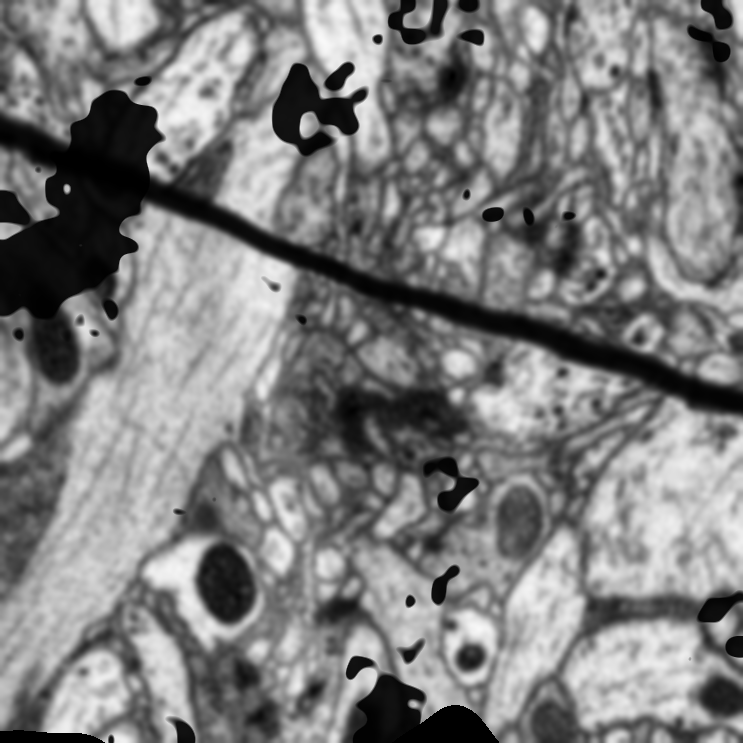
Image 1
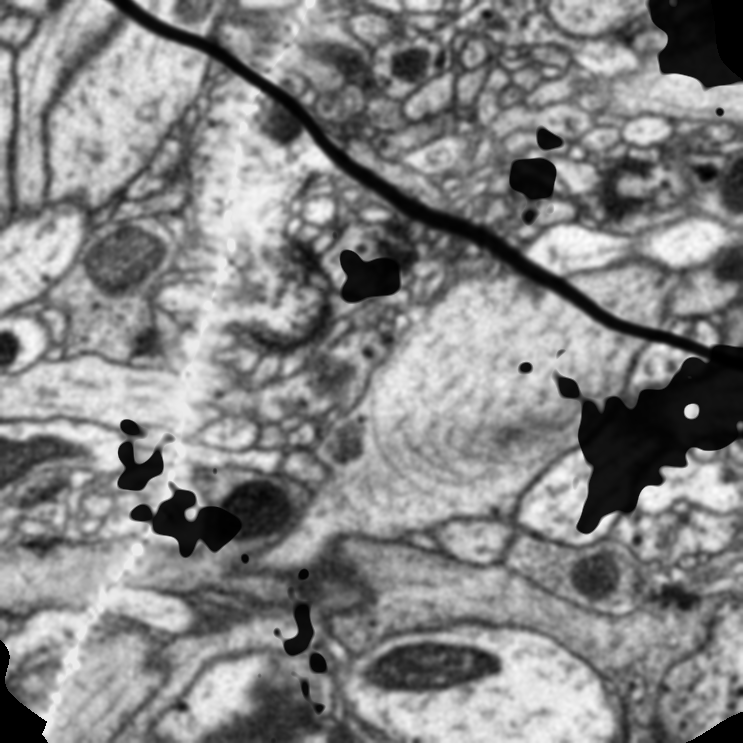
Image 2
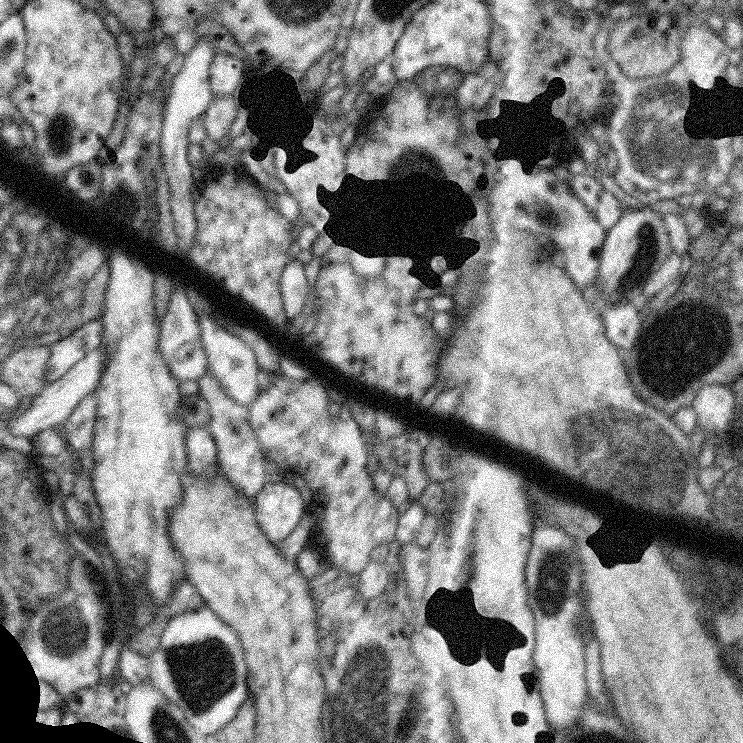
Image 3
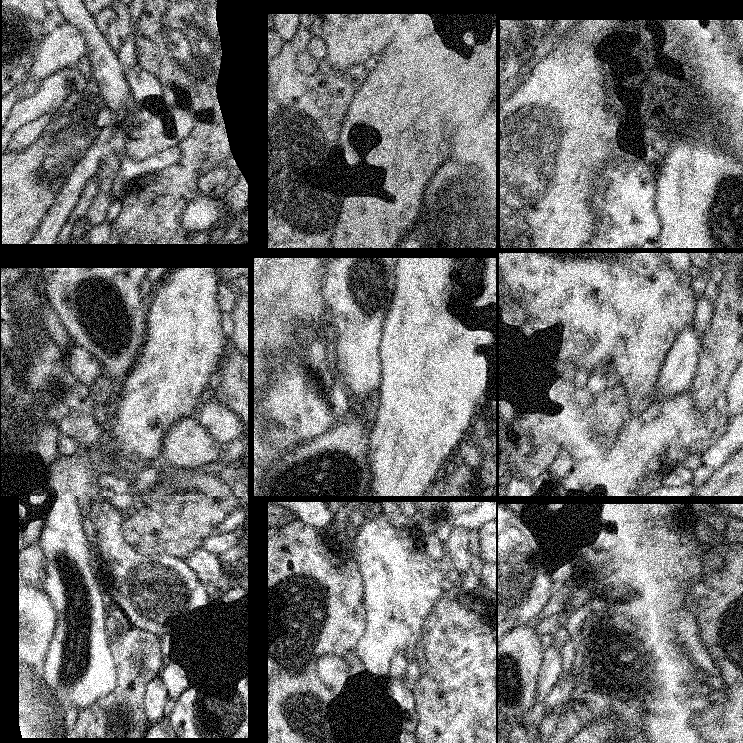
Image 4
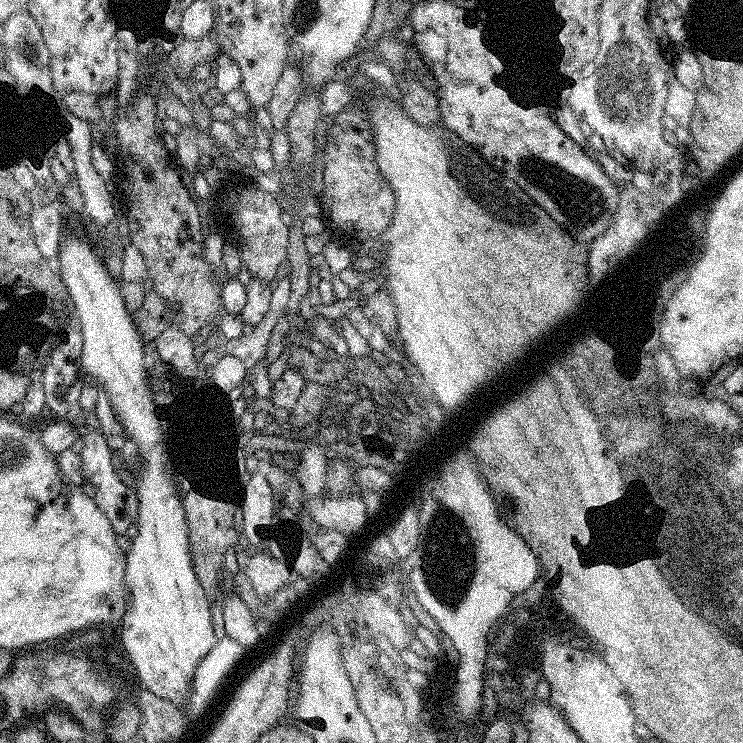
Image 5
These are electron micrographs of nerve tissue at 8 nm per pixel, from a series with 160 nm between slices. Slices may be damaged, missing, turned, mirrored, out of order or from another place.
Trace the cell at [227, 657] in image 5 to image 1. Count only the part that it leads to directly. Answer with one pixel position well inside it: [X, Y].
[469, 638]

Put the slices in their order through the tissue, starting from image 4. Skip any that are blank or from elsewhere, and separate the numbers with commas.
4, 3, 5, 1, 2

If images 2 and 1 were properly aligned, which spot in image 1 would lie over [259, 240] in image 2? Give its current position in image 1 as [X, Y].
[463, 422]

